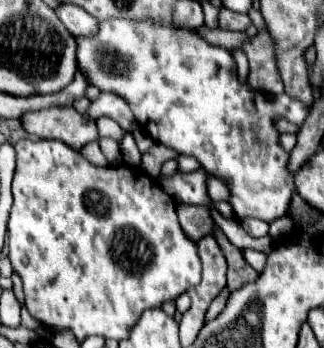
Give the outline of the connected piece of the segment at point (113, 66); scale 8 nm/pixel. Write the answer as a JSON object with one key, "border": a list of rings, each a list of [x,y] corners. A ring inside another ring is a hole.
{"border":[[[106,20],[100,24],[100,32],[92,38],[78,38],[78,66],[102,92],[110,90],[126,98],[138,122],[144,122],[144,130],[154,142],[174,148],[180,154],[190,154],[216,178],[226,180],[230,186],[230,204],[236,218],[260,218],[272,222],[288,214],[288,204],[294,194],[292,174],[286,170],[288,152],[278,146],[276,118],[288,118],[294,124],[302,124],[308,108],[302,102],[278,94],[274,102],[262,94],[250,90],[238,82],[236,62],[224,48],[210,46],[194,30],[162,26],[134,20]]]}

